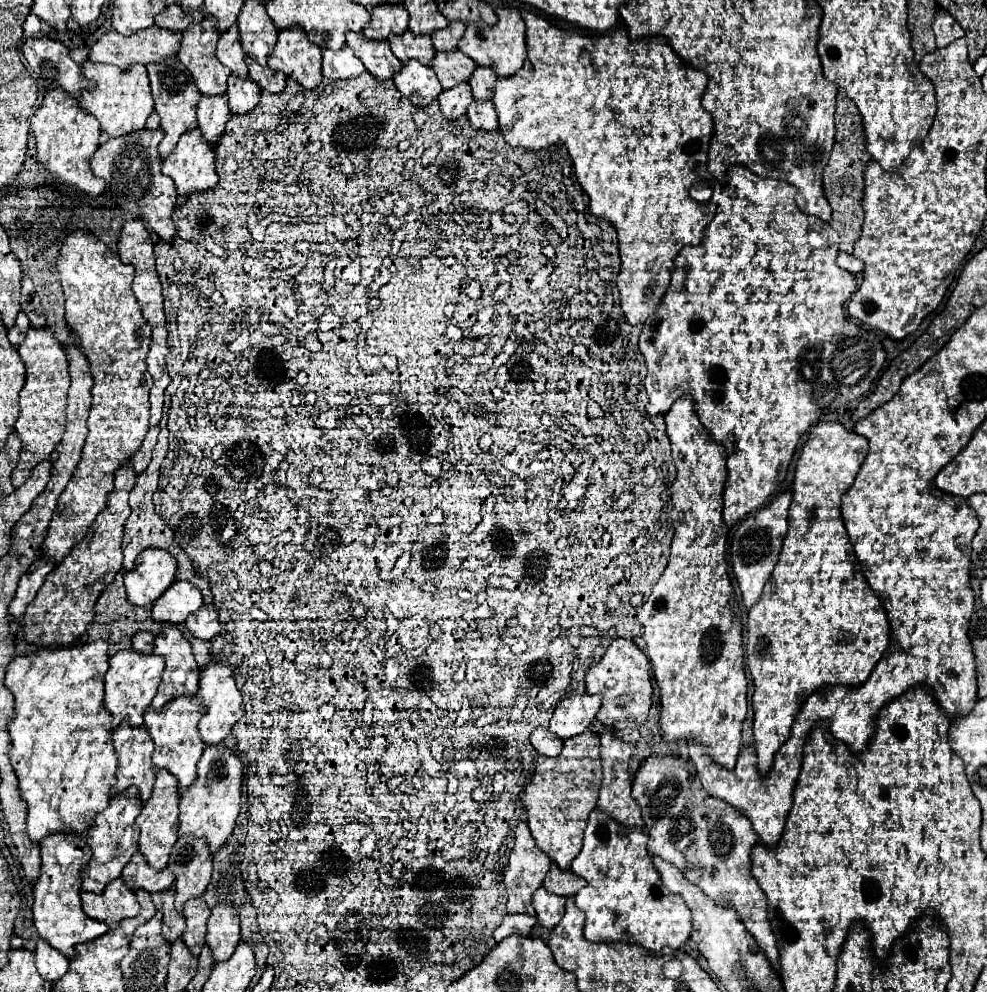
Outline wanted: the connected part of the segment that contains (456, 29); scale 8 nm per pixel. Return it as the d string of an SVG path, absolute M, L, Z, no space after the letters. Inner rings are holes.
M453 21L447 27L433 31L431 39L433 39L433 45L437 51L453 51L453 49L457 49L457 43L463 37L463 33L465 33L465 23Z

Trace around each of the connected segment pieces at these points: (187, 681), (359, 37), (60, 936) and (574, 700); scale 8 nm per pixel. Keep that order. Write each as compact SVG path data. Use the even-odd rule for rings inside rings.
M165 625L161 633L157 633L153 647L153 653L165 657L165 671L151 705L155 709L161 709L175 697L195 695L201 669L181 629L177 625Z
M347 31L347 45L357 53L357 57L363 61L365 69L375 75L375 79L385 81L391 79L393 73L397 73L399 65L403 67L403 63L391 53L389 41L375 41L375 39L367 39L363 33L353 33Z
M53 833L39 843L41 849L41 873L33 885L33 921L41 937L45 937L65 957L75 955L75 945L97 939L109 931L101 921L89 919L81 909L81 869L89 865L91 849L79 833Z
M569 695L559 701L551 715L549 731L559 735L561 739L569 739L591 727L595 715L601 707L601 695Z

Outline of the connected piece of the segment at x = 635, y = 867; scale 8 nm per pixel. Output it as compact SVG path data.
M601 809L591 811L583 831L581 853L571 863L571 871L587 881L575 895L577 907L587 915L587 941L637 943L653 953L659 953L663 947L681 949L687 943L691 935L691 911L677 893L671 893L663 885L645 847L645 827L629 829Z

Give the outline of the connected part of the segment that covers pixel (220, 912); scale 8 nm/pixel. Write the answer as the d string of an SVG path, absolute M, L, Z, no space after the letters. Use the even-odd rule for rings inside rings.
M227 899L219 901L211 909L211 917L207 919L207 945L211 947L215 961L225 961L227 957L231 957L239 939L241 929L235 907Z

